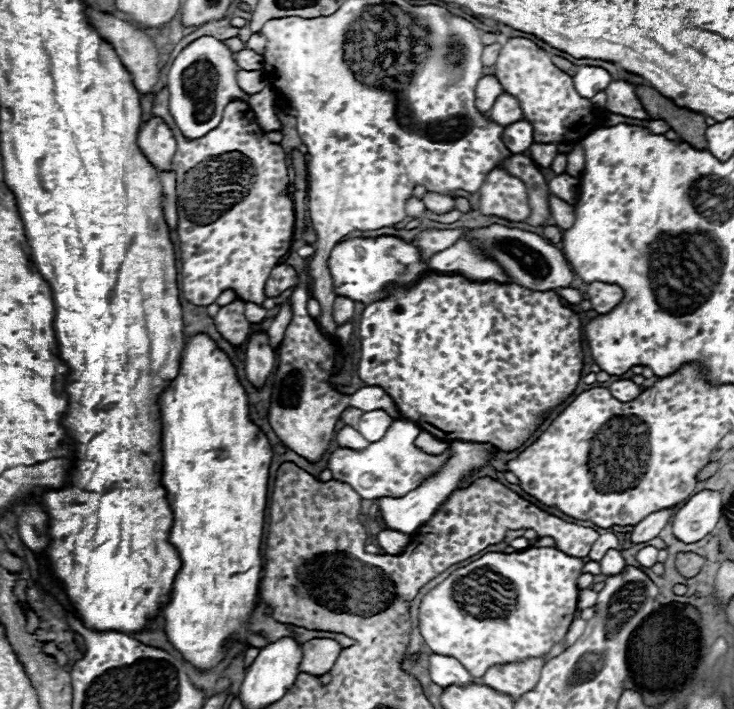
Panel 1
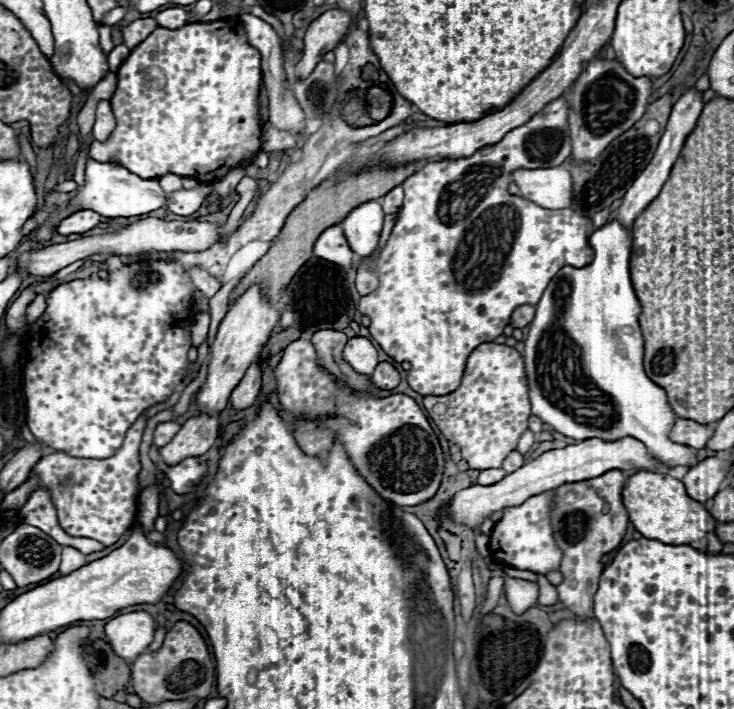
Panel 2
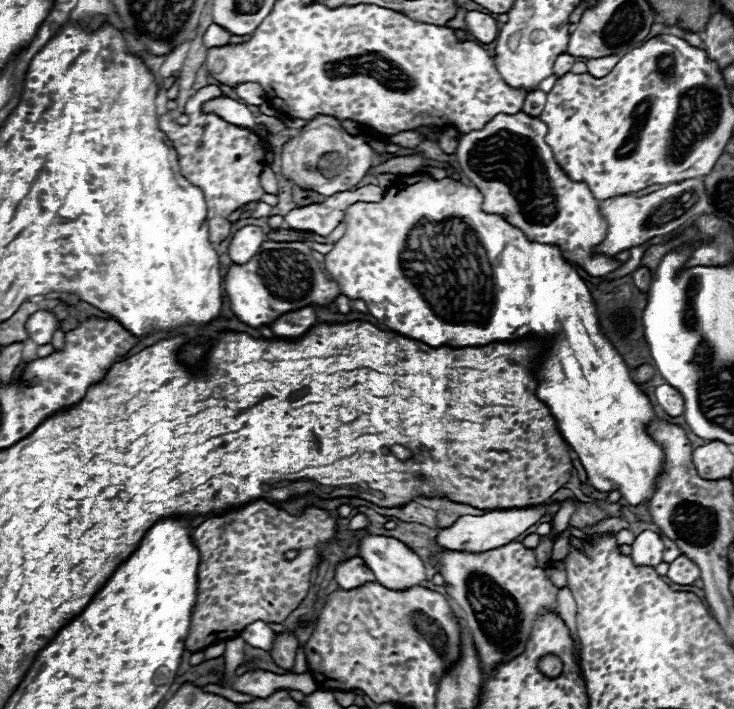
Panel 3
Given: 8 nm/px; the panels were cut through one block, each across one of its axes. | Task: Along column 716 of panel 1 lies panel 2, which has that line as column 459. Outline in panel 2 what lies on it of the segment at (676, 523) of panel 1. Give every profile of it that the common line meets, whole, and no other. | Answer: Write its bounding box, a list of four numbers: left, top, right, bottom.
[448,438,670,528]

